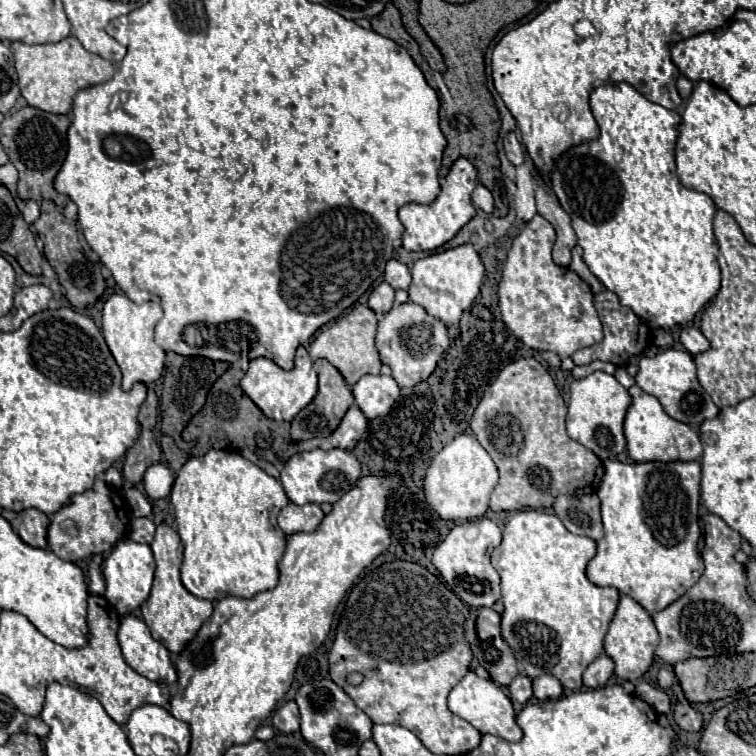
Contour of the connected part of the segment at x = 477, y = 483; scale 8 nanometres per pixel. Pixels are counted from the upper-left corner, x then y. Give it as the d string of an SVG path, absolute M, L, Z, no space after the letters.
M462 432L432 458L424 484L428 504L444 520L476 520L482 518L488 510L490 494L498 484L498 470L476 436Z

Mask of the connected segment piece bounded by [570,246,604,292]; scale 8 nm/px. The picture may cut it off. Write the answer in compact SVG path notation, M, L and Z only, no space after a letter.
M576 246L574 248L574 252L572 252L572 262L570 262L570 270L574 270L590 288L592 288L592 292L600 292L604 286L600 284L600 280L588 270L588 266L584 264L584 260L582 260L582 250L580 250L580 246Z

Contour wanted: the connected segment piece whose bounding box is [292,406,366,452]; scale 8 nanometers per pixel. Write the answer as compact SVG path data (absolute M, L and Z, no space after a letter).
M352 406L346 412L346 416L342 418L342 422L338 424L338 428L330 436L312 438L306 442L296 442L292 448L294 448L294 452L308 452L314 448L322 448L322 450L346 448L346 450L352 450L364 432L366 432L366 416L360 412L358 406Z

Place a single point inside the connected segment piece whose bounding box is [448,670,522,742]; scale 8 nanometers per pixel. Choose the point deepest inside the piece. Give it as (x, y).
(480, 702)

